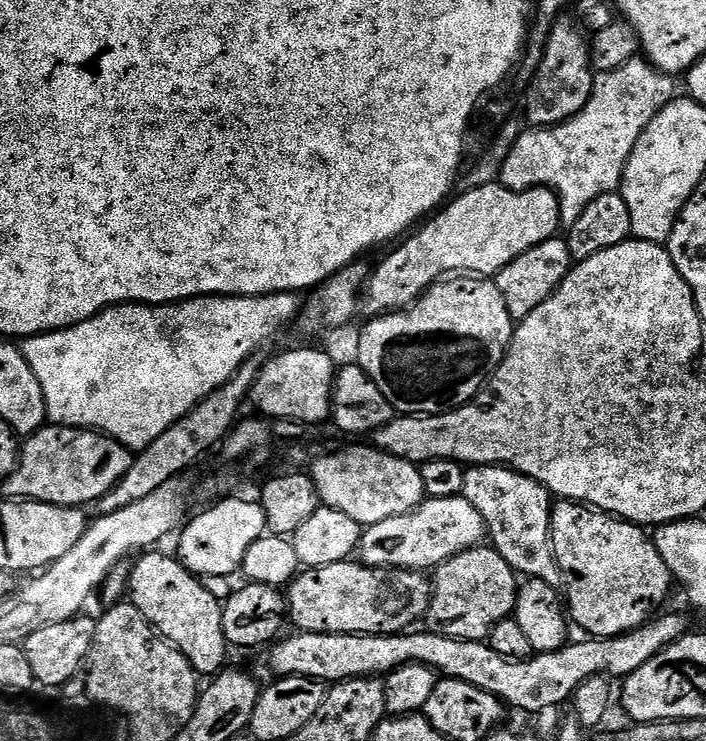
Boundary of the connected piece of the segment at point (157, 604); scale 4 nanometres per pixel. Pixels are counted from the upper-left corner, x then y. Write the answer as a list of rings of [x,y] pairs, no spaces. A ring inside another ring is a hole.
[[[148,550],[131,567],[127,595],[130,602],[155,628],[159,636],[170,641],[190,662],[197,677],[215,677],[225,671],[230,645],[222,630],[221,597],[204,588],[205,581],[186,570],[175,555],[163,556],[160,550]]]

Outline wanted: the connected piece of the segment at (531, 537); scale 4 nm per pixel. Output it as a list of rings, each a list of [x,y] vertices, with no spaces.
[[[478,464],[468,466],[464,469],[464,499],[482,514],[485,524],[488,525],[487,539],[491,547],[495,548],[506,562],[521,577],[529,580],[541,580],[547,584],[556,586],[561,583],[560,567],[554,558],[552,549],[552,505],[554,497],[548,489],[538,483],[534,478],[530,478],[521,472],[515,472],[514,469],[502,464]]]

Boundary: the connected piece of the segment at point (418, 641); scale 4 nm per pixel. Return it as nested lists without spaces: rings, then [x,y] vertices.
[[[662,616],[649,620],[641,628],[624,636],[584,638],[581,644],[568,642],[556,652],[534,654],[529,660],[507,660],[487,642],[455,640],[427,630],[394,636],[347,636],[297,631],[296,636],[285,635],[267,649],[268,668],[276,678],[301,676],[331,686],[343,680],[384,678],[404,664],[425,664],[441,677],[461,680],[470,686],[478,686],[478,690],[486,690],[486,694],[494,694],[509,709],[521,708],[524,712],[537,714],[546,707],[560,708],[567,705],[578,686],[590,678],[623,678],[634,674],[663,648],[689,635],[686,617]]]

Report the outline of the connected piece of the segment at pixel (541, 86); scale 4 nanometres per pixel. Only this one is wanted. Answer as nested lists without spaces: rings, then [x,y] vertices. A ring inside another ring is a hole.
[[[561,14],[550,30],[536,75],[527,85],[528,124],[536,130],[552,129],[573,119],[590,102],[593,77],[589,37],[571,15]]]

